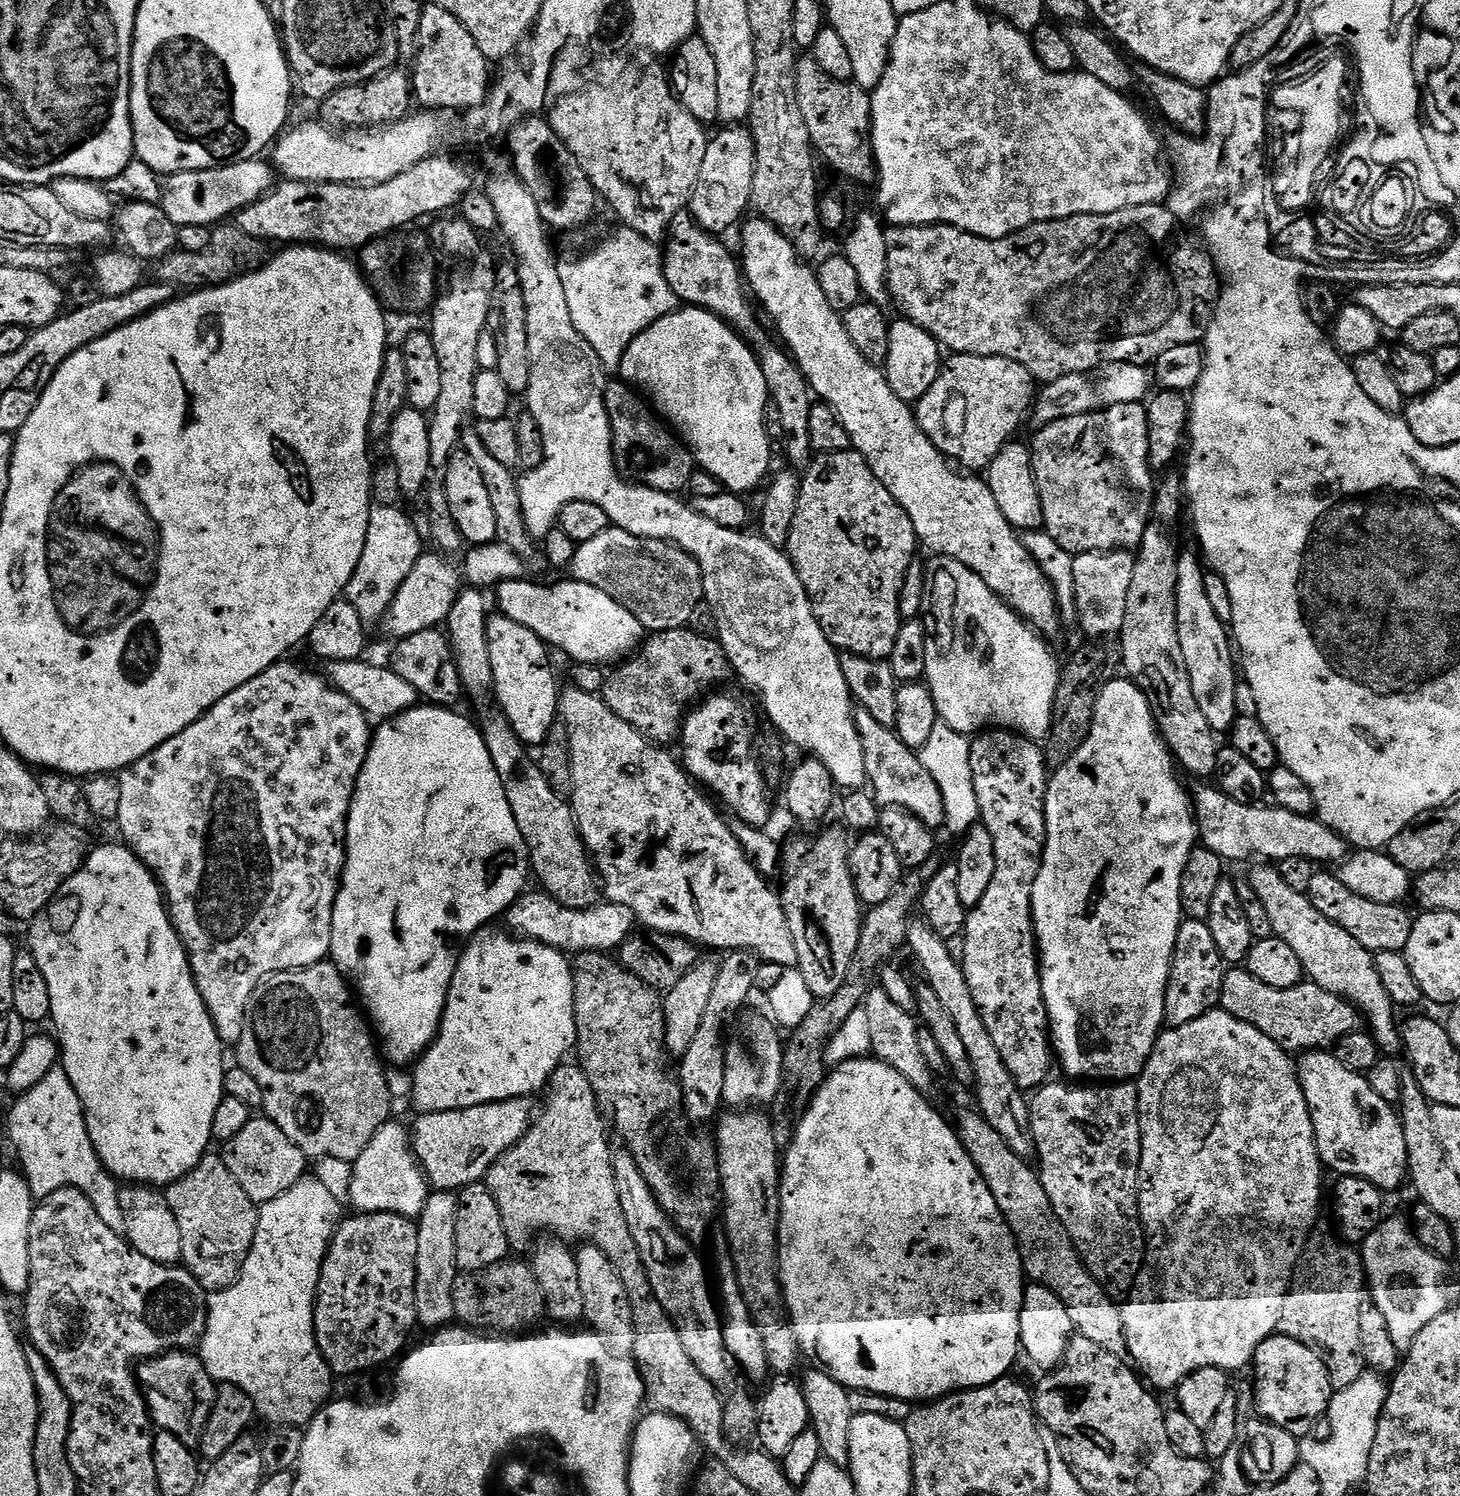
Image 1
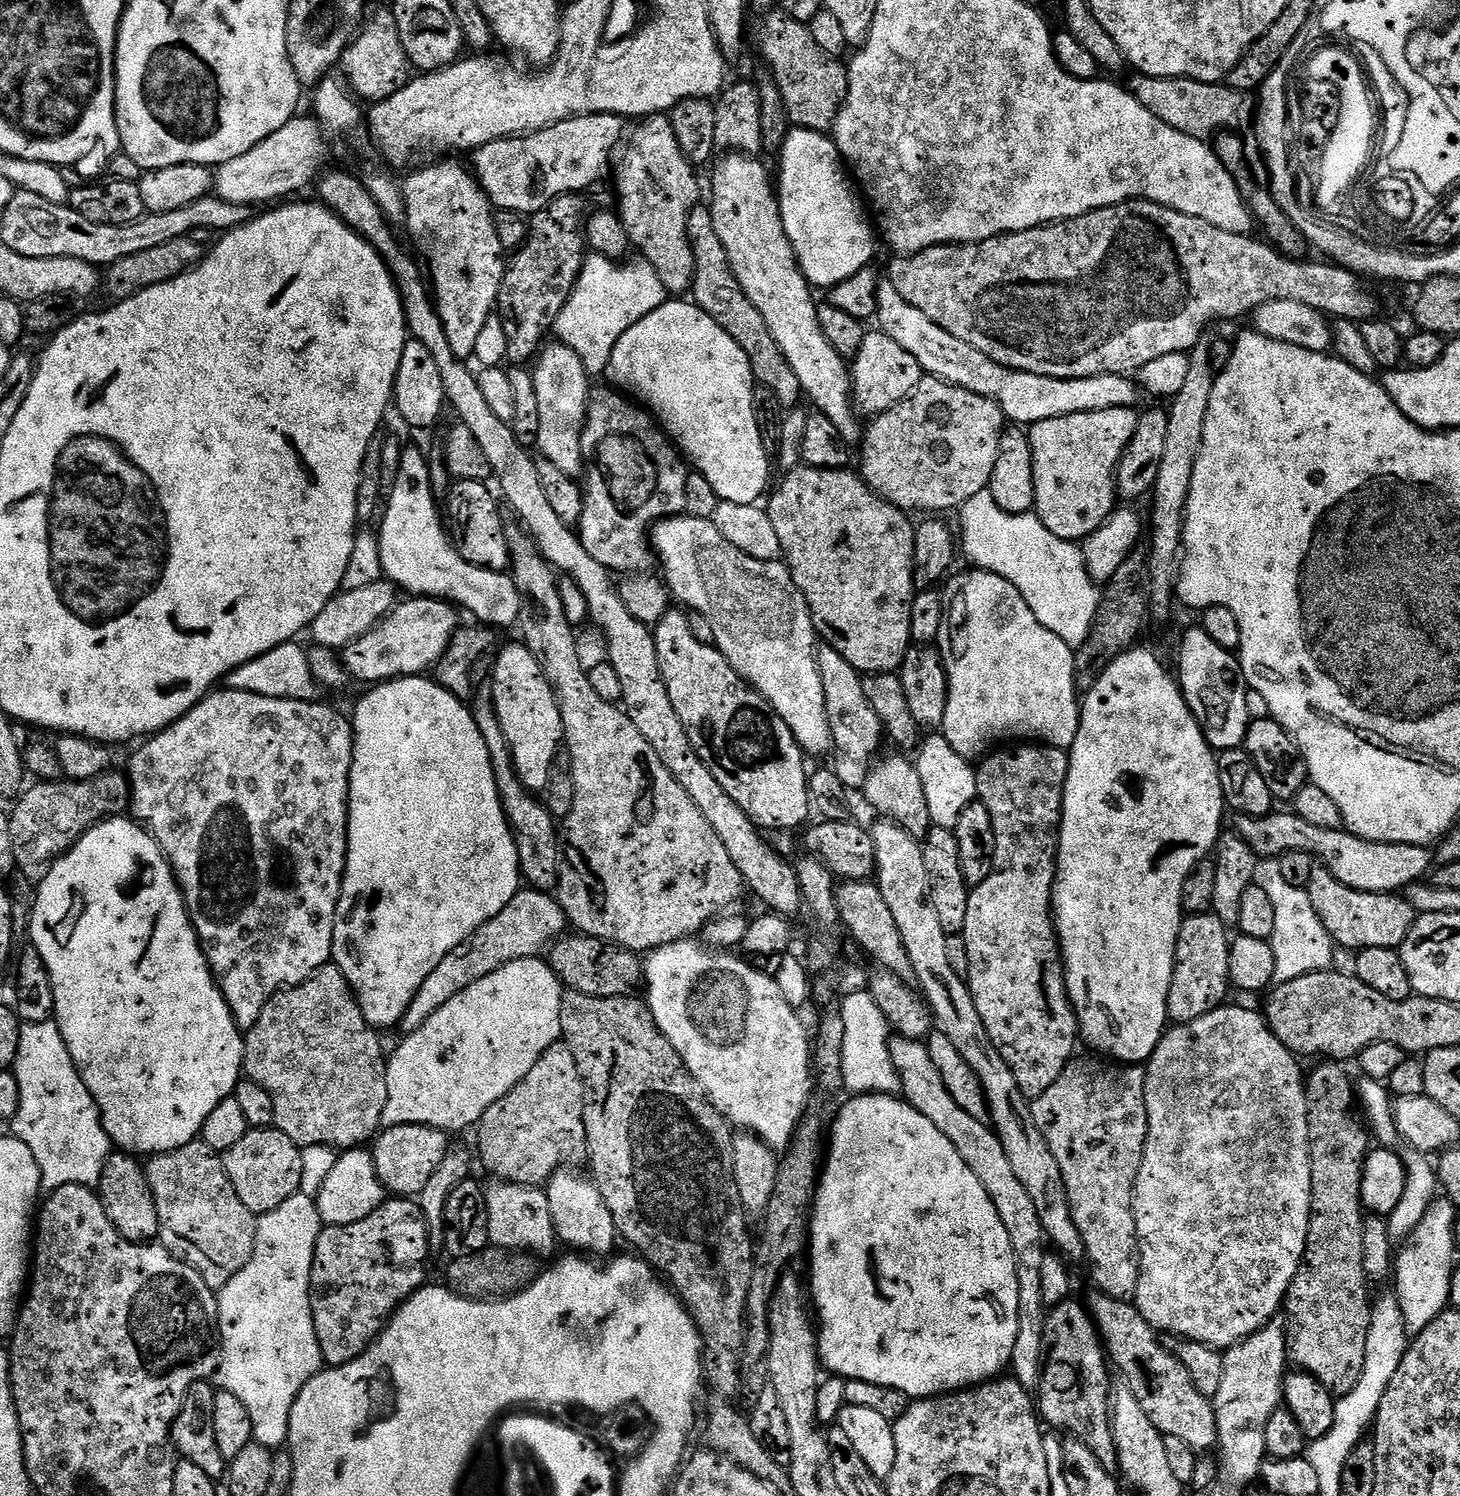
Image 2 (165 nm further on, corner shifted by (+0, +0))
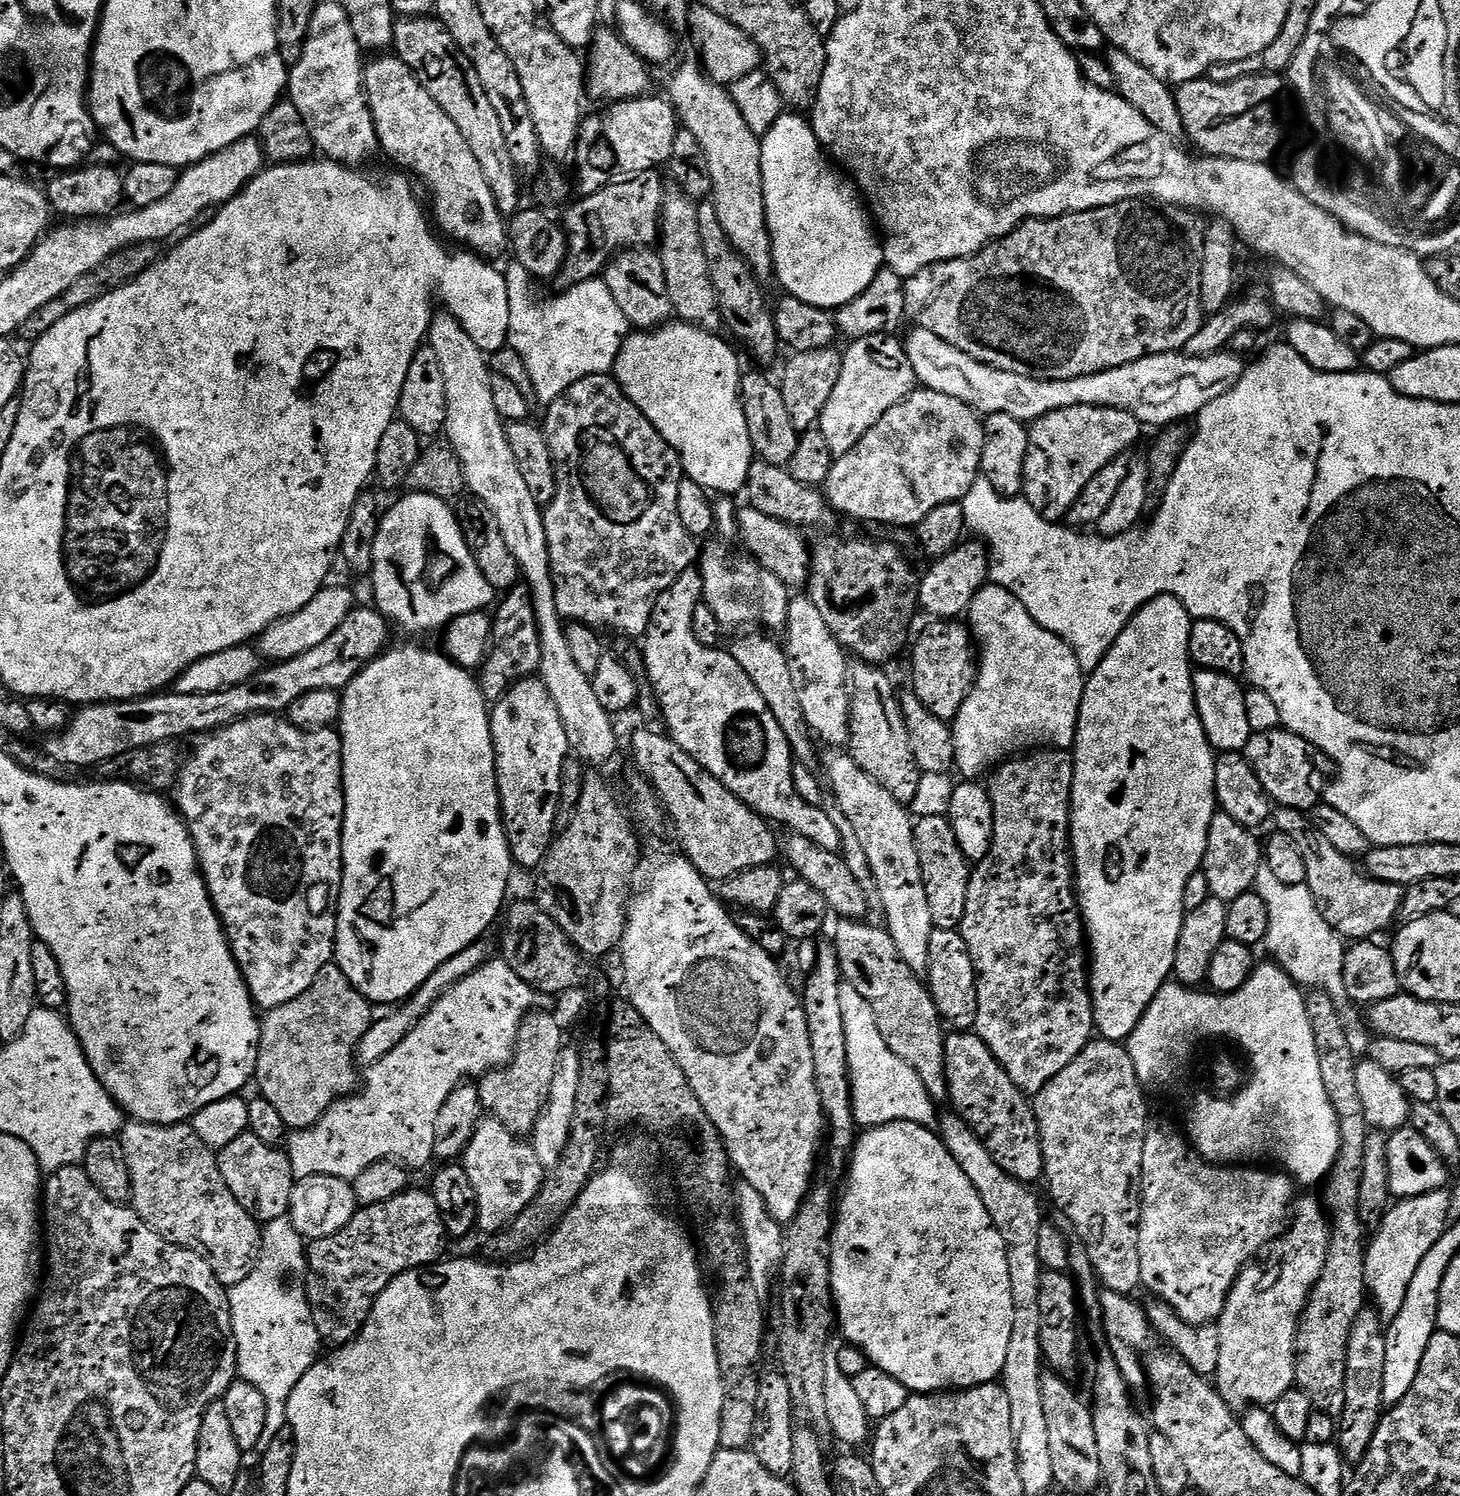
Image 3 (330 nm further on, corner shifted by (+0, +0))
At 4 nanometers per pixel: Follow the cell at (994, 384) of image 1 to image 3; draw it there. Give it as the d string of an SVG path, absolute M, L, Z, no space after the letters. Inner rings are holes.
M921 387L890 410L881 412L876 424L853 443L849 452L833 459L830 478L826 478L822 491L833 513L840 515L841 512L852 520L897 524L900 528L911 529L920 524L930 510L963 501L978 478L983 445L984 426L976 409L966 402L958 402L958 398L950 398L950 394L938 394Z

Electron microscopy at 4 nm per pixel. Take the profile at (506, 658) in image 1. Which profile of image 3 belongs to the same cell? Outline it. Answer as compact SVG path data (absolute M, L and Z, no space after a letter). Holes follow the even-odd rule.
M538 678L520 680L508 693L495 701L490 708L492 749L496 755L496 785L500 791L500 814L504 821L504 833L512 847L512 858L524 868L539 869L552 849L558 832L560 815L560 791L562 790L562 766L568 760L570 749L558 706L550 698L550 690Z

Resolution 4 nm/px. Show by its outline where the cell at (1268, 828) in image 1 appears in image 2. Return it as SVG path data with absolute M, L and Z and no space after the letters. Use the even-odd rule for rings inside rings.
M1272 812L1266 816L1255 817L1239 815L1236 820L1236 834L1251 846L1257 857L1275 859L1288 852L1309 853L1323 867L1328 868L1330 874L1338 878L1338 882L1354 890L1396 894L1407 889L1409 884L1423 881L1434 868L1433 853L1423 844L1370 842L1344 828L1321 830L1318 826L1308 824L1294 812Z

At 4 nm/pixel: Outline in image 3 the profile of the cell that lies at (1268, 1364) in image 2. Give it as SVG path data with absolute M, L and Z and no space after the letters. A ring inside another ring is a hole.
M1310 1196L1302 1199L1299 1197L1290 1209L1290 1223L1282 1235L1272 1241L1263 1259L1240 1271L1240 1277L1236 1279L1218 1321L1222 1355L1218 1357L1218 1370L1214 1377L1216 1391L1233 1410L1247 1410L1253 1406L1275 1406L1278 1398L1282 1398L1282 1394L1286 1394L1286 1390L1296 1384L1298 1321L1308 1304L1312 1288L1326 1266L1331 1237L1330 1220L1321 1201Z

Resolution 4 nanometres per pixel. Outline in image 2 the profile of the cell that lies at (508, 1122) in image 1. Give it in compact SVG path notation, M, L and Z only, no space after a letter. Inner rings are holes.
M396 1124L385 1127L372 1144L375 1170L385 1189L400 1198L418 1196L430 1182L430 1175L434 1174L434 1170L441 1165L450 1151L448 1140L449 1133L443 1129L422 1127L421 1124Z

